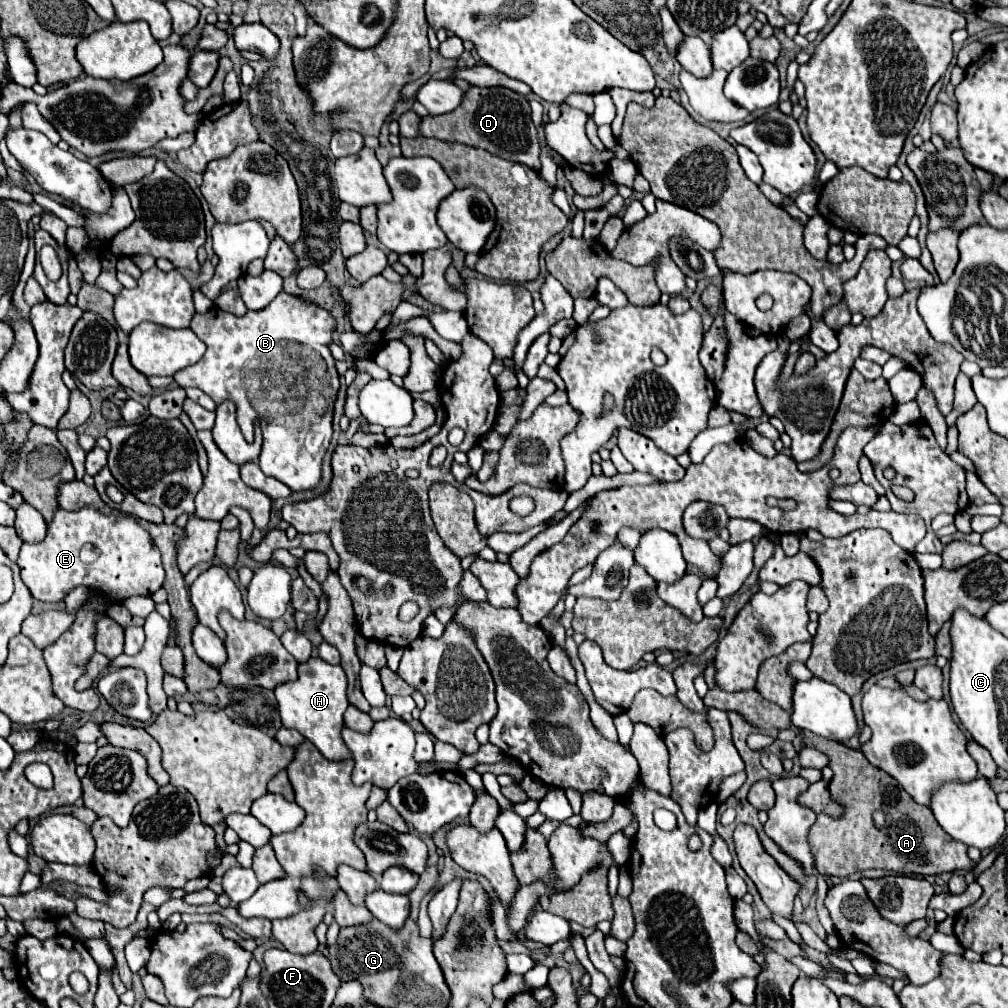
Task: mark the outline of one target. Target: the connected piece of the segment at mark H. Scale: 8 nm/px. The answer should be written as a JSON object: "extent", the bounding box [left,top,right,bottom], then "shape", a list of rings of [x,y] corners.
{"extent":[274,658,352,760],"shape":[[[310,658],[298,666],[298,680],[282,682],[274,688],[278,700],[278,712],[286,728],[296,728],[306,740],[310,740],[326,760],[352,758],[340,736],[344,726],[344,712],[348,708],[346,698],[346,674],[342,666],[332,666],[322,658]]]}

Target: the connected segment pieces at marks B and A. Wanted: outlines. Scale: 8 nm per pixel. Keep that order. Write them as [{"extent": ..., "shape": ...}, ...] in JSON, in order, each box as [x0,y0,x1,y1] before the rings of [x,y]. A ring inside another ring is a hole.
[{"extent":[174,292,340,492],"shape":[[[280,292],[266,308],[248,310],[244,316],[234,316],[212,306],[206,314],[194,314],[190,328],[206,344],[206,354],[196,366],[188,366],[176,372],[174,382],[182,388],[200,388],[216,404],[224,400],[236,400],[238,422],[246,440],[252,438],[252,422],[260,422],[264,436],[260,468],[264,470],[264,474],[278,478],[296,492],[318,486],[320,464],[332,436],[332,412],[340,386],[334,358],[328,350],[334,334],[334,318],[330,316],[330,312],[286,292]]]},{"extent":[806,732,972,878],"shape":[[[808,732],[806,746],[816,746],[828,754],[830,768],[834,770],[830,794],[844,806],[844,816],[840,816],[840,820],[822,814],[810,830],[810,846],[814,848],[816,870],[820,874],[848,878],[858,870],[878,868],[904,876],[928,876],[972,868],[972,860],[966,856],[966,846],[940,830],[936,818],[932,818],[932,810],[916,804],[892,776],[872,766],[860,750],[852,750],[840,742]],[[874,810],[886,812],[886,824],[882,830],[876,830],[872,824]]]}]

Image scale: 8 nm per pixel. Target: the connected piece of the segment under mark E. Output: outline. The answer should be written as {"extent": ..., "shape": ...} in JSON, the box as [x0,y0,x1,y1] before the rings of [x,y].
{"extent":[16,506,164,602],"shape":[[[84,506],[76,512],[56,508],[48,530],[42,542],[22,544],[20,556],[16,562],[22,570],[22,582],[28,586],[30,594],[42,602],[62,602],[66,594],[76,586],[86,586],[98,590],[102,596],[112,600],[126,600],[130,596],[150,596],[154,594],[164,580],[160,550],[152,542],[150,534],[128,514],[102,514],[96,506]]]}

